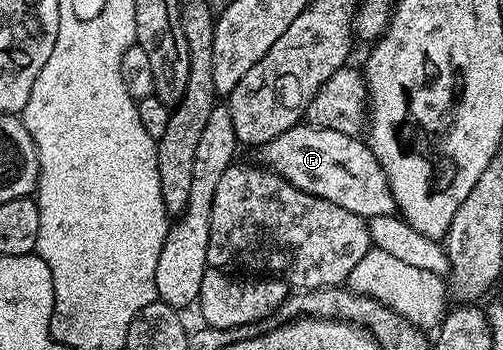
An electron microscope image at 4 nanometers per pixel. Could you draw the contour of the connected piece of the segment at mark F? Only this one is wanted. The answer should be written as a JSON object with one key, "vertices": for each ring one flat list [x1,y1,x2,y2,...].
{"vertices":[[298,125,287,129,287,133,279,133,270,143,259,149,260,162,268,170,283,177,295,189,303,189,303,193,311,193,323,201,331,201,331,205,340,205,343,209,351,209,351,213,368,221,380,215,391,215,397,211,397,203,393,200,391,189,387,185,387,177,375,157,371,153,368,142,358,136,347,133,335,133,335,129,319,129,308,125]]}

